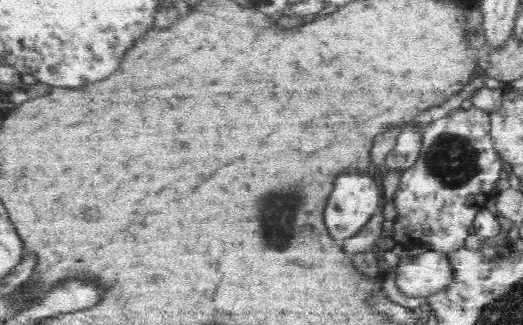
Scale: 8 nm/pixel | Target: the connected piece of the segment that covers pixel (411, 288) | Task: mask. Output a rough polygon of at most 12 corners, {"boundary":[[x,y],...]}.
{"boundary":[[444,252],[400,258],[394,281],[404,295],[425,298],[450,285]]}

